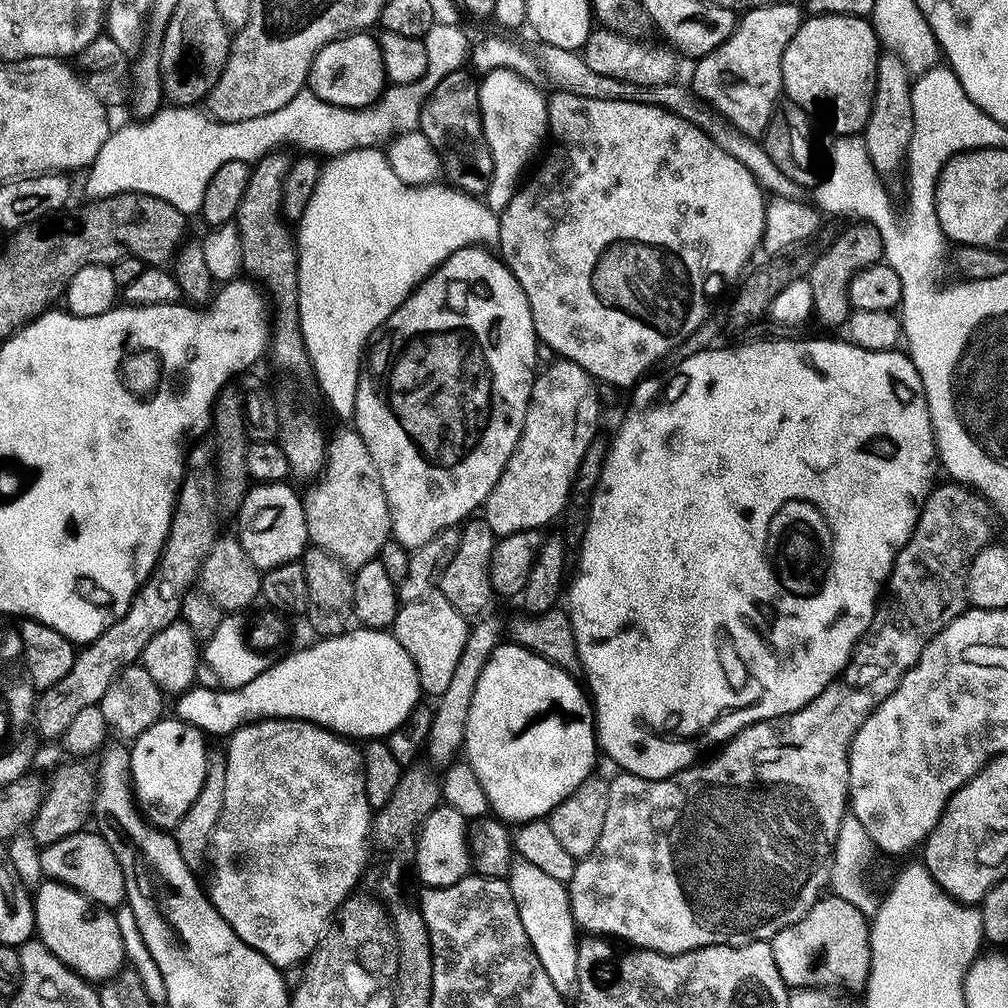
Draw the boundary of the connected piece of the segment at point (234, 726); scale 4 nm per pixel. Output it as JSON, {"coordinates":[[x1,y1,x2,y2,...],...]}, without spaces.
{"coordinates":[[357,627,343,632,340,636,325,636,317,644,300,648,277,664,269,663,258,678,246,682,241,688,200,688,193,686,187,692,179,693,175,715,195,728,201,728,209,737,227,738,242,725,253,720,275,718,278,720,309,720,321,728,331,728,345,738,387,738,396,728,401,728,416,705,421,703,422,693,418,682,418,670,402,650,391,631,378,628]]}

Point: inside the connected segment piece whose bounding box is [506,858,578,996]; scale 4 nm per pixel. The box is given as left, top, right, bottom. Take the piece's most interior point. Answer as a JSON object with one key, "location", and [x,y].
{"location":[543,903]}

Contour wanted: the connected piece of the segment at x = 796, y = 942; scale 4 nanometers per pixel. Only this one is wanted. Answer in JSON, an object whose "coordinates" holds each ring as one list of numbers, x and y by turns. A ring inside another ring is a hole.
{"coordinates":[[824,894,798,922,773,936,770,943,774,966,778,966,778,974,789,989,826,988,863,993,871,966,870,924,866,918,864,921,864,916,861,909,841,897]]}

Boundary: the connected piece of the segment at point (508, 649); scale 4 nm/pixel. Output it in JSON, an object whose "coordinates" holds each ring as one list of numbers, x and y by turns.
{"coordinates":[[502,642,490,654,478,686,474,686,462,752,468,755,466,763,477,775,489,809,499,819,523,822,547,817,593,775,592,767,598,757,594,709,585,689,576,685,576,679,573,673,562,671,521,644]]}

